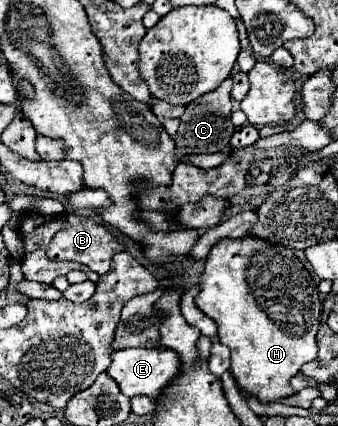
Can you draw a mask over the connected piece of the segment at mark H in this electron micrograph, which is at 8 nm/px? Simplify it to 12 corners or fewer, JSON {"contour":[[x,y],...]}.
{"contour":[[220,239],[196,307],[260,401],[316,357],[318,287],[290,247]]}

